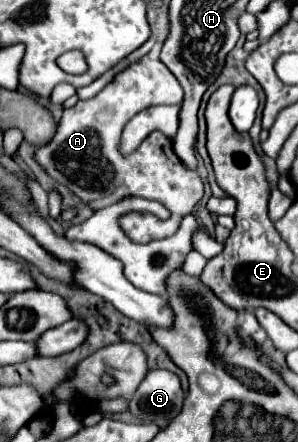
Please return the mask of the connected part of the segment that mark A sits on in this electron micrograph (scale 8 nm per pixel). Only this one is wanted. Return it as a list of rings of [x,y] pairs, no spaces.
[[[144,55],[140,61],[118,73],[96,97],[78,101],[74,107],[64,109],[58,131],[48,145],[38,149],[36,161],[46,169],[46,173],[60,185],[68,187],[84,203],[102,201],[114,195],[114,203],[124,197],[136,195],[144,199],[156,199],[170,209],[171,217],[162,221],[152,213],[130,211],[120,217],[122,231],[136,243],[148,243],[154,239],[170,237],[177,231],[182,218],[192,213],[194,205],[202,199],[204,187],[200,175],[188,169],[174,153],[172,141],[160,131],[152,131],[136,153],[122,157],[116,149],[118,133],[136,113],[152,105],[176,105],[184,97],[180,83],[166,69],[160,59],[150,59]]]

